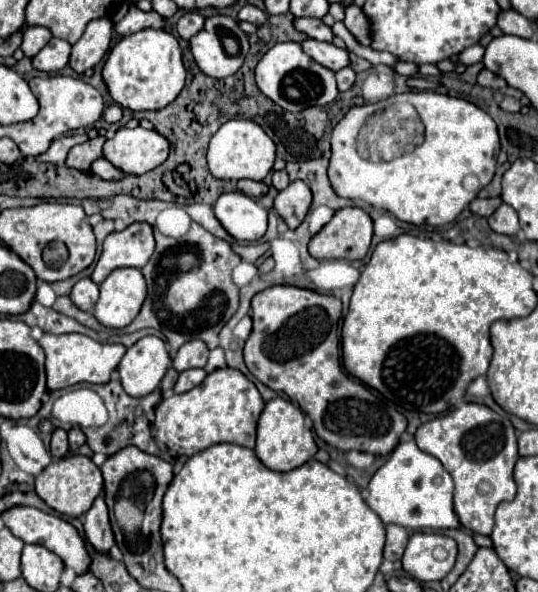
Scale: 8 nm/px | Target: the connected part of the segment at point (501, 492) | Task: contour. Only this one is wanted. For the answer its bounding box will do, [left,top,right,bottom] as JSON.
[415,404,519,536]

